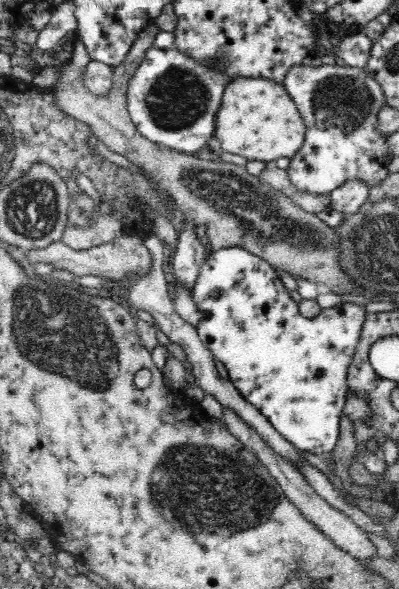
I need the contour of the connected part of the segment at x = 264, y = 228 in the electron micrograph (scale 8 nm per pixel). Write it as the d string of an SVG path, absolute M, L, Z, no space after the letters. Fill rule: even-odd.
M150 25L139 34L124 59L114 68L114 81L106 96L95 96L84 86L81 68L85 60L89 60L89 51L83 41L76 39L68 55L70 62L59 66L64 71L64 79L50 88L55 91L57 105L73 118L91 125L94 136L104 142L103 149L125 155L131 164L139 166L153 180L159 191L170 194L178 205L178 219L193 218L196 225L206 224L214 252L239 246L263 257L273 268L291 273L293 278L301 275L310 282L321 282L337 294L365 294L357 291L338 267L334 249L339 242L337 231L328 228L317 215L307 214L283 195L273 193L243 166L171 149L159 150L156 143L138 132L126 105L127 85L157 33Z

